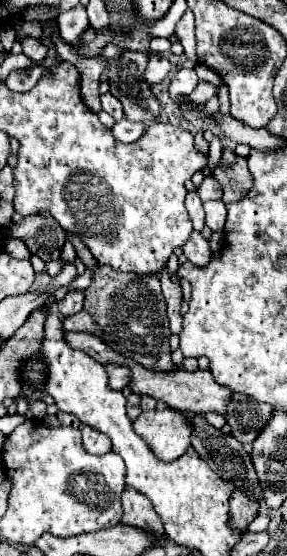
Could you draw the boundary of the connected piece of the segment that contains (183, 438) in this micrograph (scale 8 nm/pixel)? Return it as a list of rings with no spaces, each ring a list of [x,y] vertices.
[[[155,408],[141,412],[133,422],[135,432],[147,440],[153,452],[163,460],[177,460],[191,446],[193,426],[187,422],[187,416],[175,408]]]

